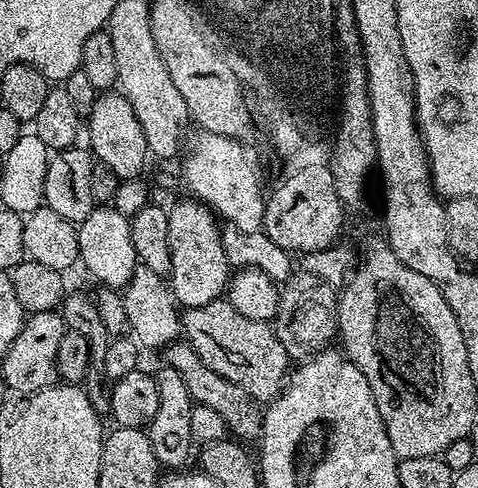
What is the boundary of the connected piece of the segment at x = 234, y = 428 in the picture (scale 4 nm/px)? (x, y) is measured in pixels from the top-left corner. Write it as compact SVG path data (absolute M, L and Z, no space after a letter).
M180 339L175 344L167 346L165 356L167 356L165 364L173 367L173 371L177 371L181 375L181 379L185 379L185 387L189 387L192 402L217 411L217 415L221 415L221 419L225 419L225 427L232 438L243 443L258 442L262 438L263 409L260 402L251 397L249 391L245 391L245 387L237 387L237 383L229 383L229 379L225 379L225 375L217 375L217 371L205 367L205 363L201 363L197 351L193 351L193 347L188 345L186 340Z

